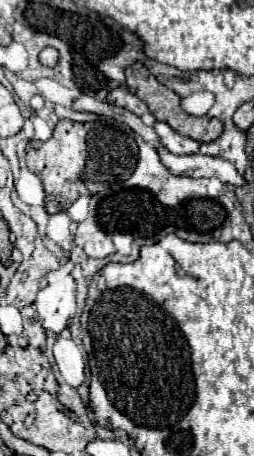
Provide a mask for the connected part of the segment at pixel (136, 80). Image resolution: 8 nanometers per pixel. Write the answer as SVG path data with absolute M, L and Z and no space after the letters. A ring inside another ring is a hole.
M136 62L136 64L128 66L128 68L126 68L126 78L128 78L126 82L128 82L130 92L136 94L140 100L144 100L144 102L148 104L148 108L150 108L150 112L156 116L156 120L166 122L166 124L168 124L172 130L176 130L178 134L188 136L188 138L192 138L192 140L196 140L196 142L214 142L214 140L218 140L220 134L224 132L224 124L222 124L218 118L208 118L208 116L198 118L198 116L190 116L188 112L184 112L184 108L182 108L182 104L180 104L180 96L178 96L176 92L172 92L170 88L166 88L164 84L160 84L160 82L148 72L148 68L146 68L144 64Z

